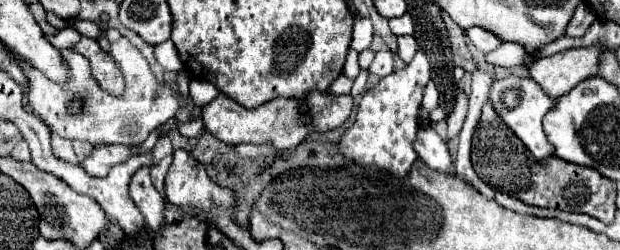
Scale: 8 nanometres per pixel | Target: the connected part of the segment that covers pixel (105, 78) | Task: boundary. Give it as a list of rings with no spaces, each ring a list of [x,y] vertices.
[[[81,38],[81,42],[75,46],[75,50],[91,60],[93,76],[97,78],[97,82],[101,84],[103,90],[107,90],[109,94],[115,94],[115,96],[123,94],[123,90],[125,90],[123,74],[117,68],[117,64],[113,62],[113,58],[99,46],[97,40]]]

